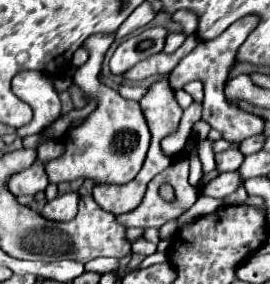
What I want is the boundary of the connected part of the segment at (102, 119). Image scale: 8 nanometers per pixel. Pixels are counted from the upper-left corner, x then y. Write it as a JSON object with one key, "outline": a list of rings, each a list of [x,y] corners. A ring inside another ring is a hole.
{"outline":[[[93,35],[85,41],[85,47],[91,51],[89,61],[75,71],[75,85],[79,85],[89,99],[97,99],[97,109],[83,121],[83,125],[71,129],[71,133],[65,135],[65,153],[59,159],[53,159],[45,163],[45,171],[49,177],[49,183],[63,183],[63,181],[75,181],[79,177],[93,179],[95,183],[129,183],[135,179],[135,175],[141,171],[141,165],[145,161],[151,133],[147,127],[147,121],[143,117],[143,111],[137,101],[123,99],[117,91],[105,87],[97,79],[97,69],[101,69],[101,61],[109,45],[113,43],[115,35]]]}

